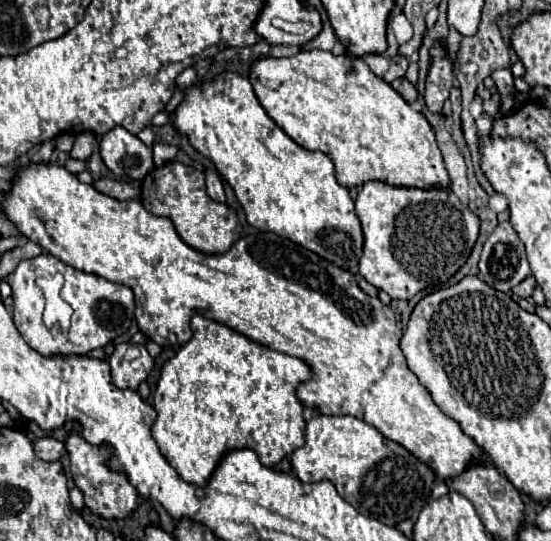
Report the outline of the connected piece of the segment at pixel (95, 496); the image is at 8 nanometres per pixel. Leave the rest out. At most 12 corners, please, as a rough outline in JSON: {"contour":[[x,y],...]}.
{"contour":[[74,432],[66,440],[74,484],[92,514],[124,520],[138,492]]}

